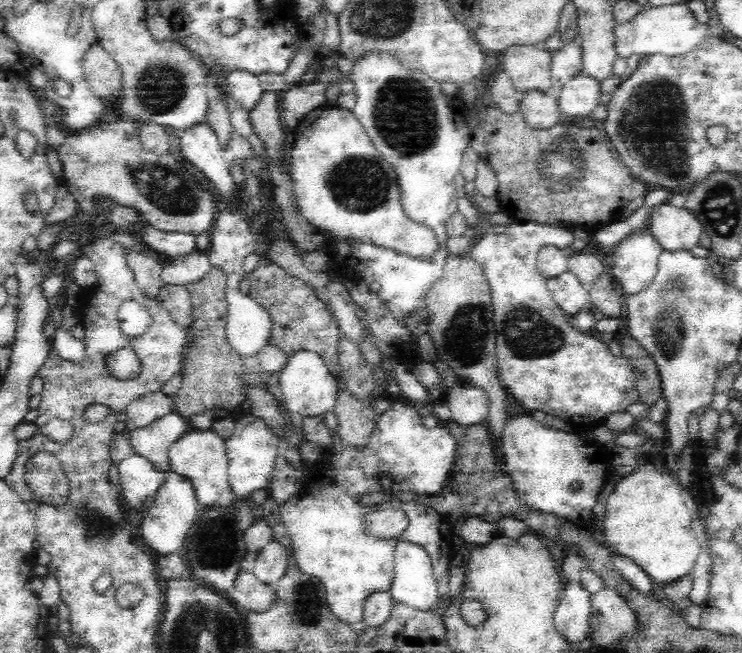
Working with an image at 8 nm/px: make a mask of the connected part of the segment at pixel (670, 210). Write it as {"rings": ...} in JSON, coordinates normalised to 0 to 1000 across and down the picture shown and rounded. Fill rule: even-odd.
{"rings":[[[895,309],[887,319],[879,319],[873,337],[881,364],[895,383],[933,383],[941,377],[943,361],[949,358],[949,343],[933,328],[925,315],[911,309]]]}

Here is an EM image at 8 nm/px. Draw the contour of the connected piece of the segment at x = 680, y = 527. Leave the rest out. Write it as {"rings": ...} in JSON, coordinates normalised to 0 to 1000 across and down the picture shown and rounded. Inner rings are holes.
{"rings":[[[865,711],[836,735],[819,760],[817,793],[809,806],[817,818],[814,836],[825,848],[857,861],[884,894],[914,891],[919,882],[933,879],[935,861],[946,845],[933,809],[933,799],[943,793],[943,769],[946,766],[938,766],[930,750],[919,750],[916,732],[908,726],[900,729],[887,723],[879,711]]]}

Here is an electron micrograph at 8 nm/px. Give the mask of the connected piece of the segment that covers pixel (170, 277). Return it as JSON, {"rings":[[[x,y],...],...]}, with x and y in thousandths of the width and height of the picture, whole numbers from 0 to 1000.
{"rings":[[[264,383],[248,395],[240,398],[226,398],[226,404],[218,410],[216,429],[221,438],[245,438],[248,432],[261,432],[280,420],[286,410],[283,404],[283,389],[275,383]]]}

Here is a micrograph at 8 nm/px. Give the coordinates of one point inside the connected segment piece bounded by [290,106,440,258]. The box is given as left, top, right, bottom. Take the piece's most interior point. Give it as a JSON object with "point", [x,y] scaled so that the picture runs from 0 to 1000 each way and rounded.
{"point":[462,285]}

